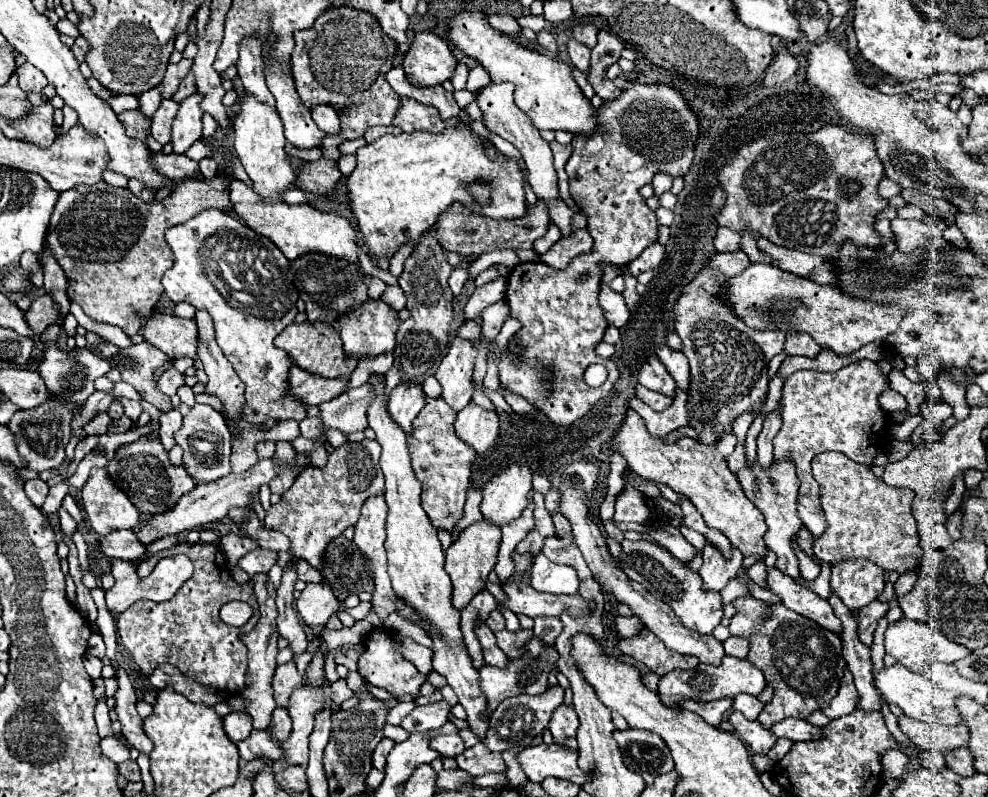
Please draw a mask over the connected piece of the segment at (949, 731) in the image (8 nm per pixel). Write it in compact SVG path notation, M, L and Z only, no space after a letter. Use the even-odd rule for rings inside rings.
M906 715L898 717L898 725L900 725L902 733L906 733L912 739L912 743L922 749L946 753L948 749L966 747L966 741L968 741L966 725L954 725L954 727L938 725L938 723L928 725L928 723L914 721Z

